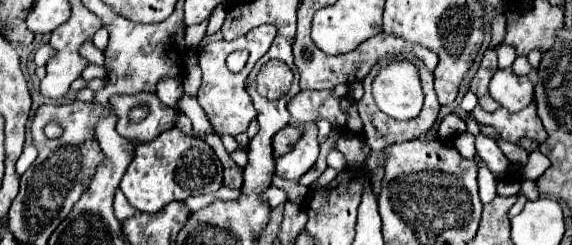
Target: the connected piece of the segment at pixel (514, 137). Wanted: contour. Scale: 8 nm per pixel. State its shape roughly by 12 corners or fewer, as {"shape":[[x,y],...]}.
{"shape":[[534,103],[518,113],[486,113],[477,105],[472,115],[494,127],[500,139],[518,143],[524,137],[544,143],[548,137]]}

